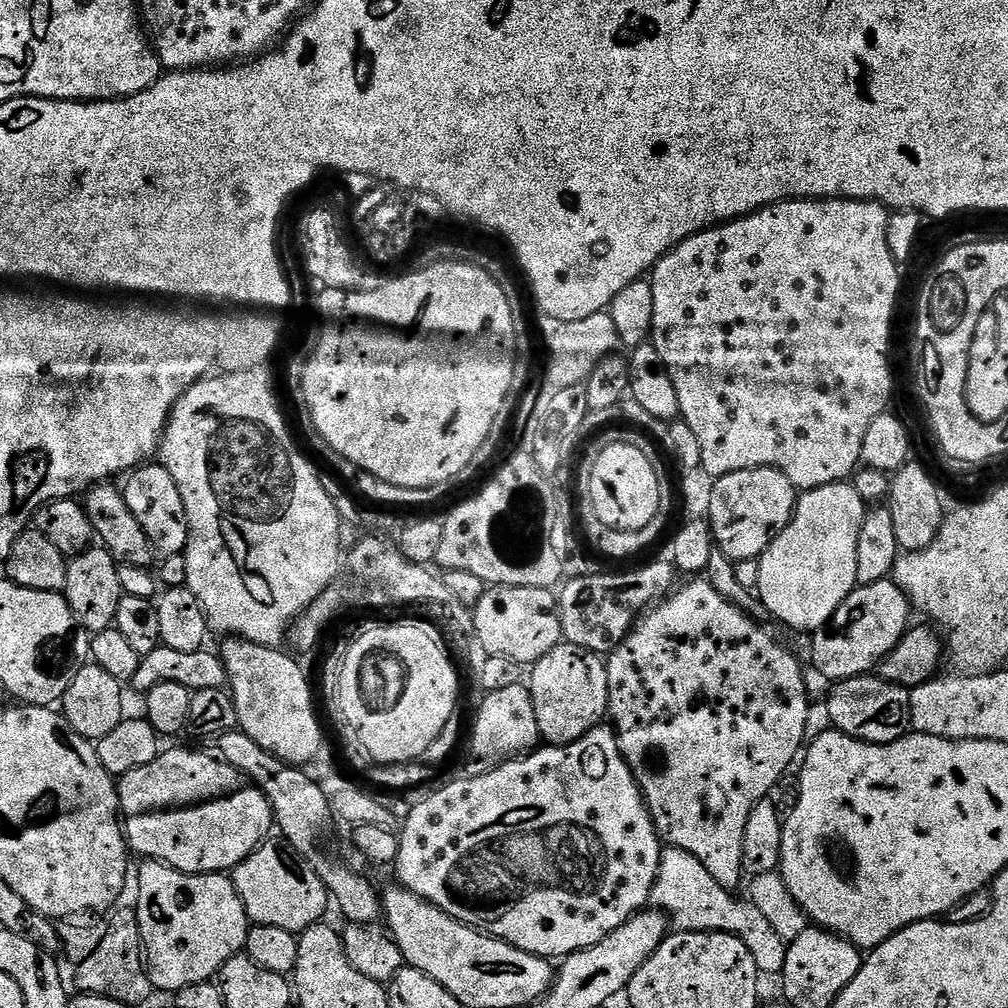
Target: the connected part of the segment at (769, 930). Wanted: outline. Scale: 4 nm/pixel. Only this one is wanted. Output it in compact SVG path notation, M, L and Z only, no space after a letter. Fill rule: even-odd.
M665 847L660 853L660 869L656 875L656 885L652 888L651 903L668 917L681 932L725 932L737 936L754 954L754 962L761 974L783 973L786 966L788 944L780 937L778 930L770 926L770 921L747 899L739 900L736 894L723 888L690 854L681 848Z

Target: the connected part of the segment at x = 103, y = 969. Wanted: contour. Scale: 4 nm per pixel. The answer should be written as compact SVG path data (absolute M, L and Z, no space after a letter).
M117 907L112 917L107 917L106 938L98 942L98 950L83 962L75 965L76 984L81 993L89 996L105 996L126 1006L144 1004L154 995L152 980L148 976L144 944L140 940L140 927L135 907Z

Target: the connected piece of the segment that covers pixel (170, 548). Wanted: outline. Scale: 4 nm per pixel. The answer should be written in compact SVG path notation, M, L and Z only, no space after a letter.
M149 462L135 469L124 482L122 491L126 506L145 531L155 555L160 558L181 555L188 546L188 519L182 494L178 494L178 486L174 478L170 478L170 470L166 470L163 463Z

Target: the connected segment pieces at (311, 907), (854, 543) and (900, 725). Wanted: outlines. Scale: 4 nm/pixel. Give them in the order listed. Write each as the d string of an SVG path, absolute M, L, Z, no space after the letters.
M265 842L255 848L236 868L230 879L238 890L238 898L253 925L278 926L281 930L301 933L325 919L330 897L322 878L312 865L287 842Z
M848 482L809 488L797 499L795 516L759 559L758 599L769 617L777 616L786 627L797 628L807 634L815 634L831 622L842 602L846 602L846 598L858 587L858 530L862 530L865 511L865 500Z
M876 674L855 676L849 680L841 680L831 685L832 693L828 696L828 716L832 719L831 727L835 731L844 733L845 736L853 736L855 740L864 740L868 744L889 744L895 740L901 740L903 736L913 731L912 727L912 693L899 684L891 684L890 681Z

